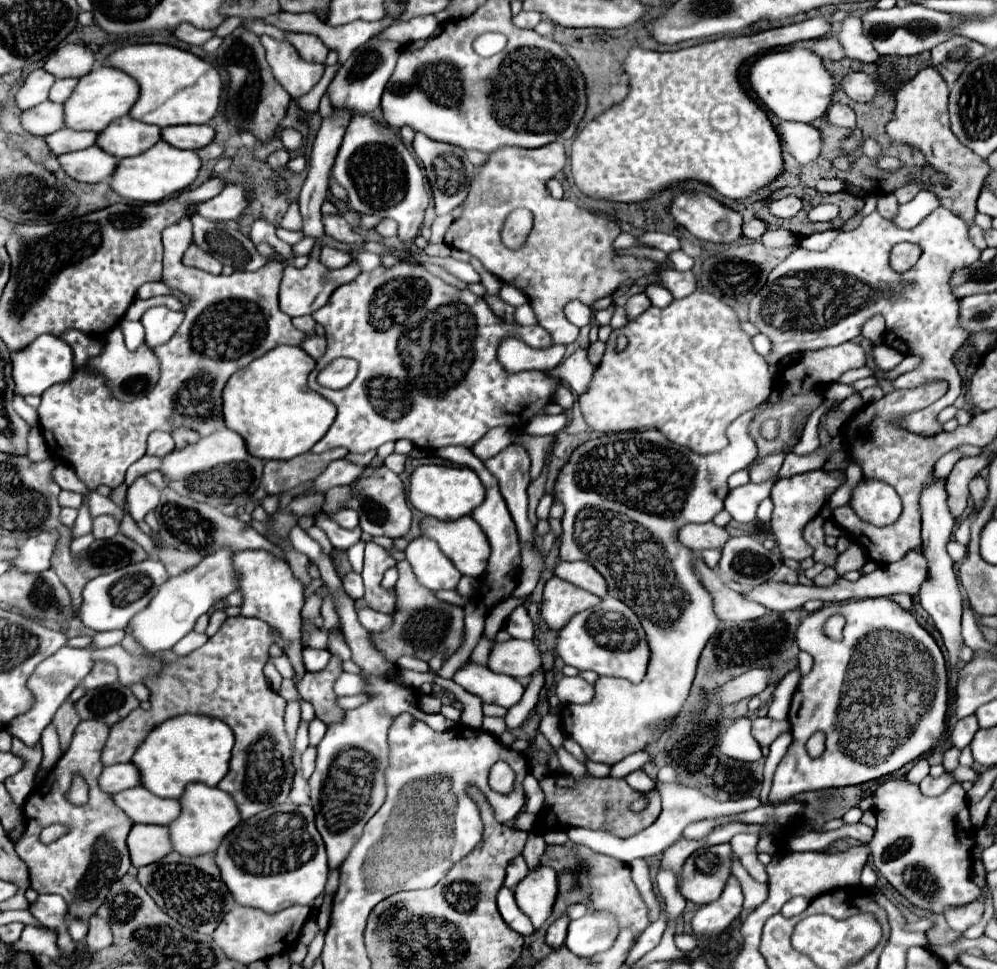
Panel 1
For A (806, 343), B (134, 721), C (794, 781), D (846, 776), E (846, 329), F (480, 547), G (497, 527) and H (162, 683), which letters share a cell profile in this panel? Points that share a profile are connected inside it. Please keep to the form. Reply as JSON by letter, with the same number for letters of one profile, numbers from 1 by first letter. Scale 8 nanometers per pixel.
{"A":1,"B":2,"C":3,"D":3,"E":1,"F":4,"G":5,"H":2}

